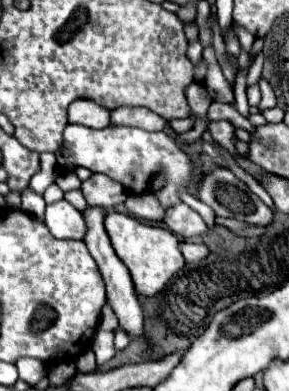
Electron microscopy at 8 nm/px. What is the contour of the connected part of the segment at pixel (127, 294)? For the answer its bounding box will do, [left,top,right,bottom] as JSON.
[83,206,145,338]

